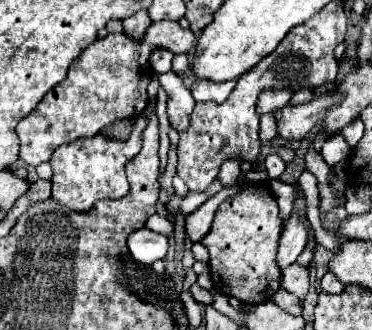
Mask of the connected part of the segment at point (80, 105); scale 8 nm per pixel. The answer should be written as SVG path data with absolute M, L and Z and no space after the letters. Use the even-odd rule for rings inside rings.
M164 20L154 22L142 42L124 34L108 34L106 38L98 38L88 48L84 48L70 64L68 78L56 84L42 98L36 110L18 124L16 134L20 138L20 158L26 164L38 166L48 162L60 144L68 144L80 136L94 136L114 120L138 116L148 104L146 88L152 76L148 56L154 46L166 48L174 54L190 52L194 46L194 34L184 30L178 22ZM62 92L66 92L66 96Z

